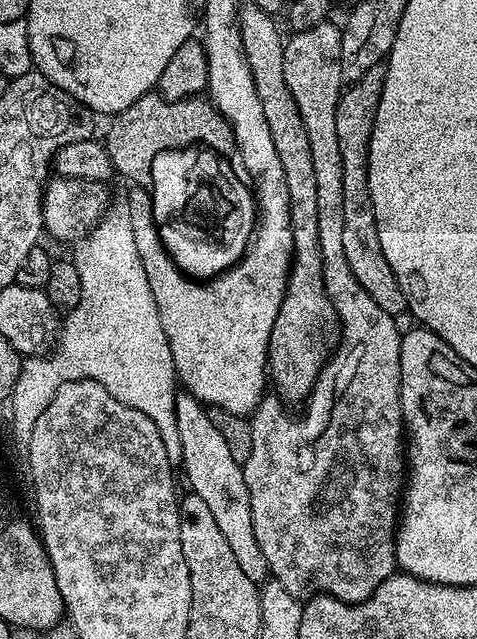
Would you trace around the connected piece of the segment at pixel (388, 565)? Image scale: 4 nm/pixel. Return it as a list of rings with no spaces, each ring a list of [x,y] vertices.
[[[324,22],[306,29],[304,32],[296,32],[284,43],[283,46],[283,73],[285,74],[285,86],[289,86],[289,94],[293,94],[293,102],[297,102],[297,110],[301,114],[301,122],[305,124],[305,134],[309,134],[309,150],[313,157],[313,175],[317,178],[317,234],[321,238],[321,258],[323,259],[323,285],[327,296],[333,302],[333,306],[339,315],[341,335],[339,346],[331,354],[330,360],[324,364],[315,383],[315,389],[305,401],[307,413],[295,421],[285,407],[284,401],[278,395],[264,395],[263,401],[255,407],[250,417],[253,430],[253,450],[249,458],[242,464],[245,486],[249,490],[249,506],[253,510],[253,534],[257,534],[257,546],[261,546],[261,554],[265,554],[267,571],[289,594],[300,598],[310,598],[317,595],[332,596],[346,604],[360,604],[365,602],[393,575],[396,575],[395,562],[395,533],[397,531],[397,517],[400,515],[401,493],[405,488],[405,425],[403,423],[403,407],[401,406],[401,342],[403,337],[399,335],[395,325],[395,317],[385,314],[369,294],[365,294],[365,286],[357,282],[357,274],[349,268],[349,258],[345,258],[345,246],[343,245],[345,210],[343,209],[343,195],[341,194],[341,146],[337,146],[337,102],[343,95],[345,81],[341,74],[341,38],[343,33],[337,23]]]

